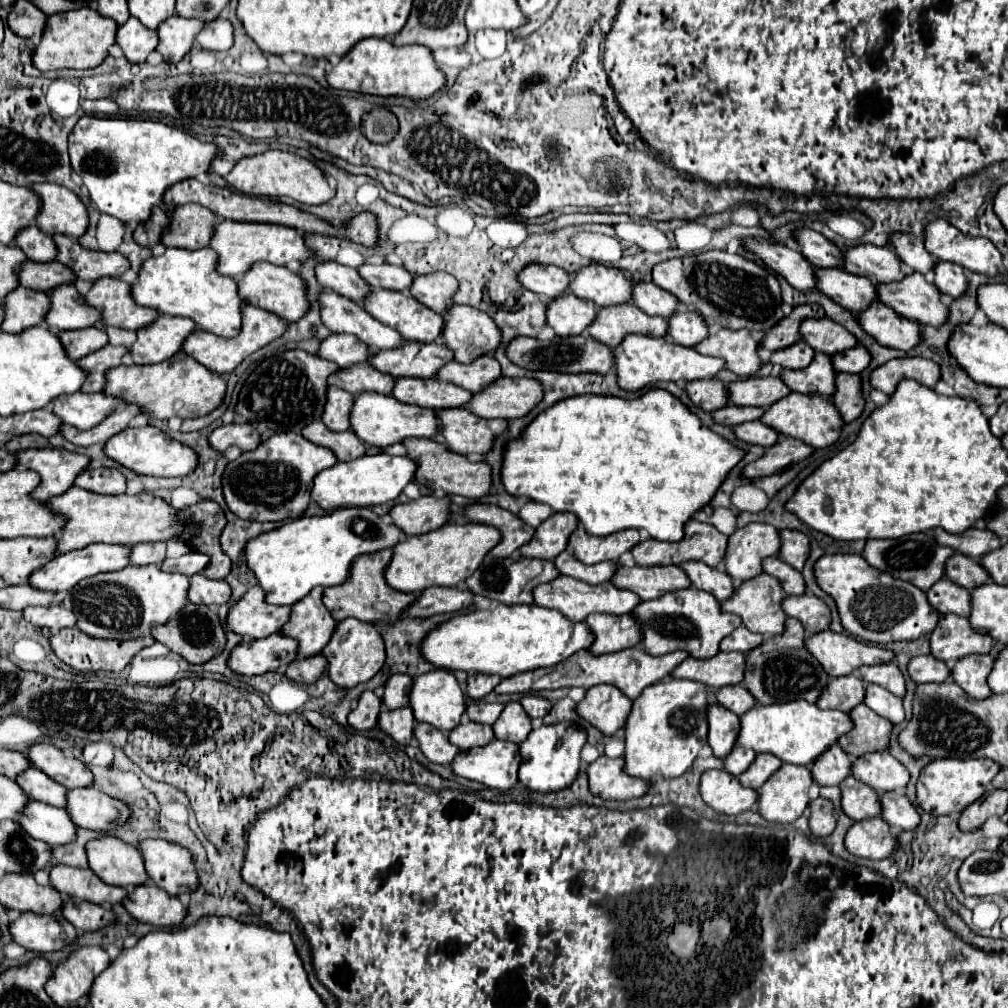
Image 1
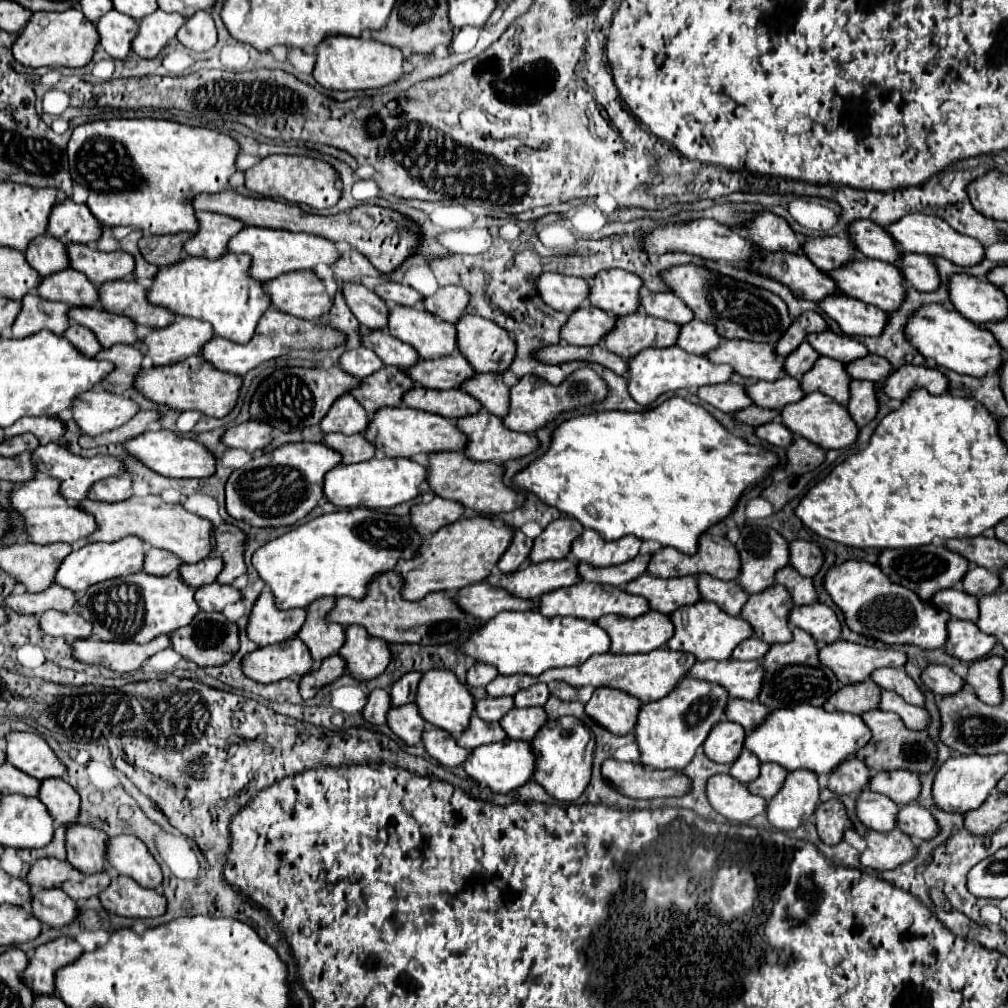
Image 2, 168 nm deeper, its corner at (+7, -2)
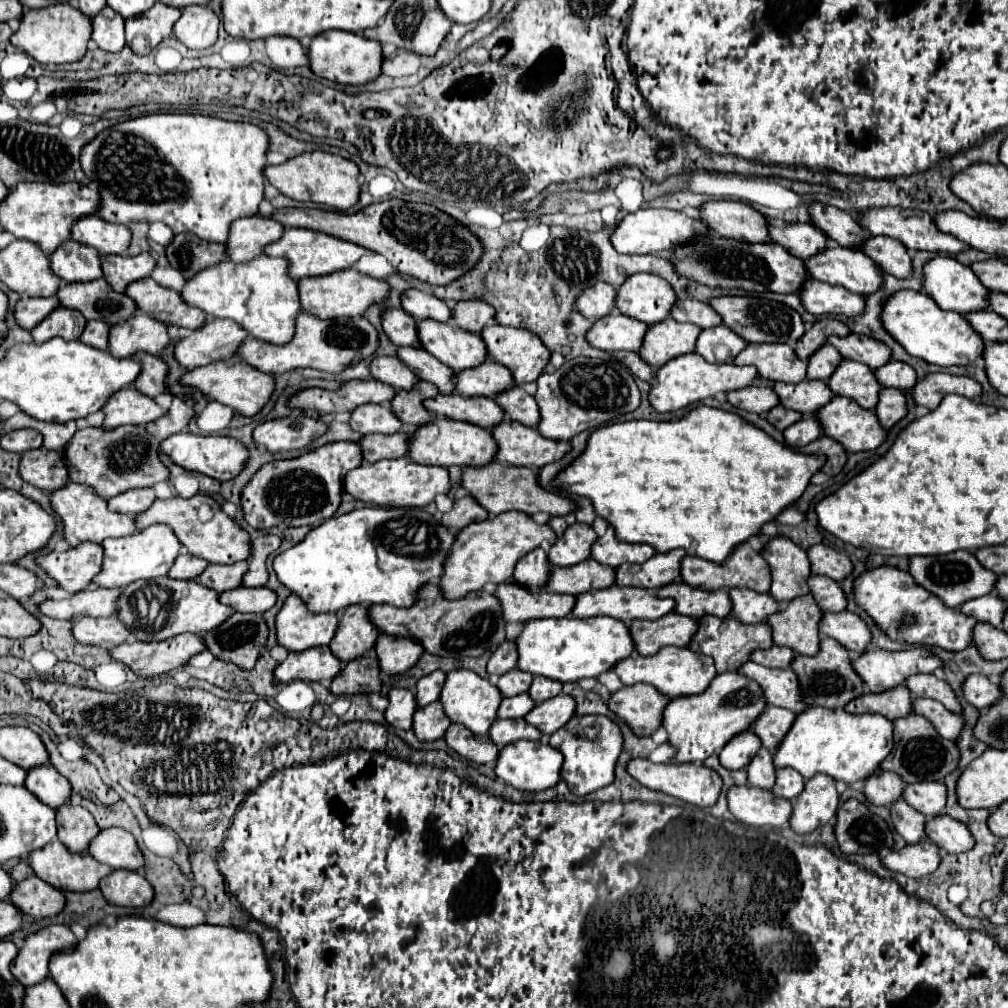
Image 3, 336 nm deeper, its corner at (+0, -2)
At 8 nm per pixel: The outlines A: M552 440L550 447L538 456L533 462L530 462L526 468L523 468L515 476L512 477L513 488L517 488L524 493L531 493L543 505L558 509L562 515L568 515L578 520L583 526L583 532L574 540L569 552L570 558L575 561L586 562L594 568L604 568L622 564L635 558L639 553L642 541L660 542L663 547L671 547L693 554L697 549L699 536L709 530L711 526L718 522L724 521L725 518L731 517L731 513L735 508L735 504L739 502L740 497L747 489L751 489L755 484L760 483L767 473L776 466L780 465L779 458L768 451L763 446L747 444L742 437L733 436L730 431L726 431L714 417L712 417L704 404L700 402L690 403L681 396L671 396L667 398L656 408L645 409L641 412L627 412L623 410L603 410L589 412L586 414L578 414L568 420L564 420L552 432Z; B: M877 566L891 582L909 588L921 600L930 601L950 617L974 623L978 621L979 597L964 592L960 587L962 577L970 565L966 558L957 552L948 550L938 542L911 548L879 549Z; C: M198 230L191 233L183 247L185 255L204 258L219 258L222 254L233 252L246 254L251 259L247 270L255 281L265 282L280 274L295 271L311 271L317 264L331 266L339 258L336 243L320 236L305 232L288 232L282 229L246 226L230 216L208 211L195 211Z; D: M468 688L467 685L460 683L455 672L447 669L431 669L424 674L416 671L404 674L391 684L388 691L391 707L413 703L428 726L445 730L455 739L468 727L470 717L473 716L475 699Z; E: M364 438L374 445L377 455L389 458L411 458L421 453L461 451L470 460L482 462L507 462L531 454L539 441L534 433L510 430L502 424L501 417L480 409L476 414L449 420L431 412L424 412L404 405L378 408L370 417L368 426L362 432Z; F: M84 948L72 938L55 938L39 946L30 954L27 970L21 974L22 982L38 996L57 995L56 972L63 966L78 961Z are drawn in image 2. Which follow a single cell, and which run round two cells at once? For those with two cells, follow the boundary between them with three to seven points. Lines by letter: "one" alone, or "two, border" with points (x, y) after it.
A: two, border (583, 527), (593, 529), (606, 540), (615, 540), (622, 535), (630, 534), (641, 541)
B: two, border (959, 586), (955, 585), (940, 589), (930, 600)
C: two, border (245, 225), (226, 242), (227, 250)
D: two, border (422, 674), (414, 690), (413, 703)
E: two, border (455, 420), (457, 429), (466, 438), (461, 451)
F: one

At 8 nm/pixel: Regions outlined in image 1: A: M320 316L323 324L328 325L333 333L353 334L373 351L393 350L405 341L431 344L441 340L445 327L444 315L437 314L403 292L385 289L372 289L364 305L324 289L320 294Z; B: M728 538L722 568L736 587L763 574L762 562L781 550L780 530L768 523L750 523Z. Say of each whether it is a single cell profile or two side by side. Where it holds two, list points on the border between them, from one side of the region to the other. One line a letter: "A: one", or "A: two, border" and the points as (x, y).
A: two, border (364, 305), (364, 308), (374, 317), (395, 329), (406, 340)
B: one

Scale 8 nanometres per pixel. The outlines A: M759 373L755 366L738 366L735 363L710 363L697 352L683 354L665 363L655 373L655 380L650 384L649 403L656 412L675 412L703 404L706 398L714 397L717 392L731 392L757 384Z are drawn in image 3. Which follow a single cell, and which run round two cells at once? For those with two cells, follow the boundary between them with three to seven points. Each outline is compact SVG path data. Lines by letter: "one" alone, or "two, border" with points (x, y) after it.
A: one

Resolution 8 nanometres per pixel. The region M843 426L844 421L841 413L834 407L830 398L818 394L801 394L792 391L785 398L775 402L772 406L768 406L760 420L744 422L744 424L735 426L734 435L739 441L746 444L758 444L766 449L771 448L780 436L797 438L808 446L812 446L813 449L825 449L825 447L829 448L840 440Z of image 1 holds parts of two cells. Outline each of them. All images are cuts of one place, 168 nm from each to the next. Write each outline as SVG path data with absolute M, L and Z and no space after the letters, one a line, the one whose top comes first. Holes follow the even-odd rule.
M793 391L772 406L768 406L760 419L767 426L777 430L780 436L797 438L808 446L812 446L813 449L831 447L840 440L844 426L841 413L834 407L830 398L818 394L801 394Z
M761 419L738 424L734 427L734 435L736 435L739 441L746 444L758 444L758 446L765 447L766 449L771 448L780 438L777 430L761 422Z

